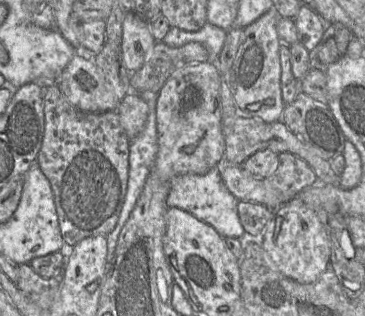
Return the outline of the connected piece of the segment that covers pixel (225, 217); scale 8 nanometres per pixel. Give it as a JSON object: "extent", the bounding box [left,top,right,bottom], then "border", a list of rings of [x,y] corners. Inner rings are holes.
{"extent":[166,165,245,238],"border":[[[217,165],[205,174],[184,174],[173,179],[166,199],[168,207],[177,207],[189,212],[200,221],[212,226],[223,238],[241,238],[245,230],[238,217],[239,200],[227,189]]]}

